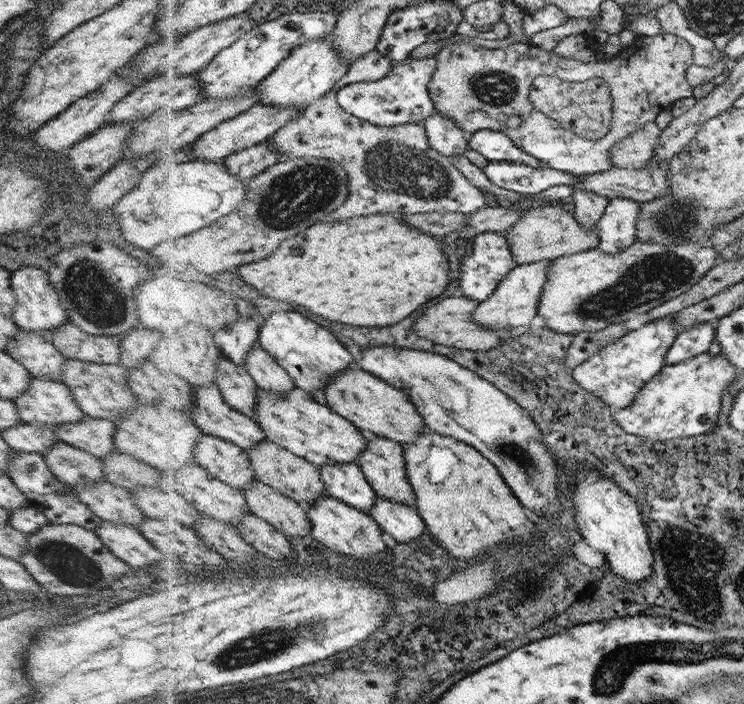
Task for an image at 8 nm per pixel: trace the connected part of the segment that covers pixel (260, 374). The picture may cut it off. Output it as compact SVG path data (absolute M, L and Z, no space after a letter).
M261 345L249 352L246 367L256 379L259 388L272 392L289 392L297 388L297 382L278 359Z

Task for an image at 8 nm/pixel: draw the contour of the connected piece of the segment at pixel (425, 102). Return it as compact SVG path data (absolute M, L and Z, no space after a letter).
M436 56L415 62L406 60L394 66L392 72L380 81L358 82L346 86L340 92L340 103L347 111L378 126L393 127L415 121L422 123L434 113L428 85L432 81L436 66L438 66Z

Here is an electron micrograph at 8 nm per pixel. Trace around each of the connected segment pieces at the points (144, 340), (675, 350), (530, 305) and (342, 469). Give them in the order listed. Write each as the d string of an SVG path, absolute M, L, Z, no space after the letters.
M147 327L133 329L120 340L120 363L127 369L142 366L156 347L156 333Z
M709 321L680 331L672 343L665 364L680 364L707 352L715 339L715 326L715 322Z
M540 260L530 264L517 265L500 282L487 301L479 303L473 314L473 321L487 328L520 328L529 326L532 318L539 312L543 286L547 282L547 272L553 260Z
M358 461L321 468L332 497L372 515L379 494Z

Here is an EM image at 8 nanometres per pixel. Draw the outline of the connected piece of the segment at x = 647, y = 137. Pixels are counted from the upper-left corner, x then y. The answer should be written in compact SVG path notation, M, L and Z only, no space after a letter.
M652 121L616 142L609 150L613 167L623 170L644 170L656 154L660 135L660 128Z

